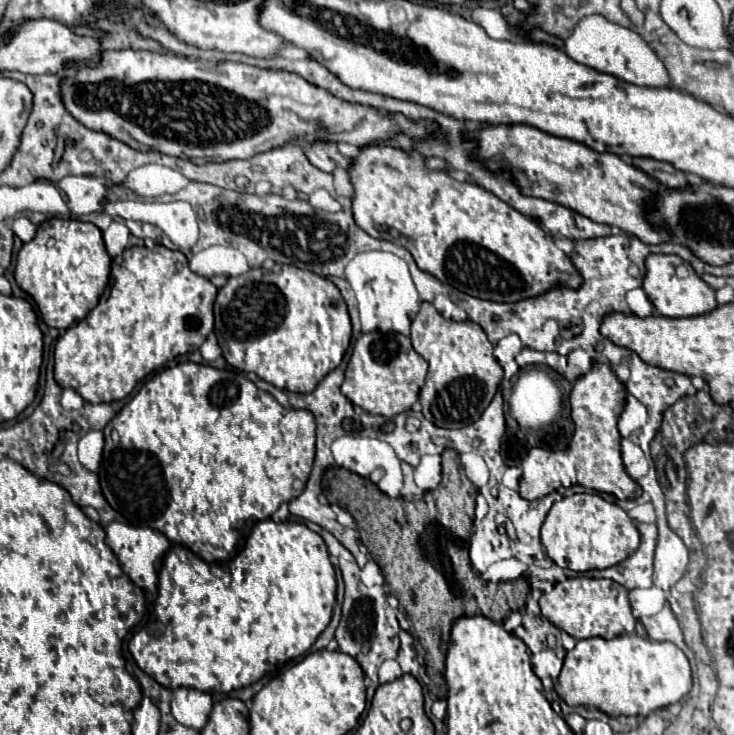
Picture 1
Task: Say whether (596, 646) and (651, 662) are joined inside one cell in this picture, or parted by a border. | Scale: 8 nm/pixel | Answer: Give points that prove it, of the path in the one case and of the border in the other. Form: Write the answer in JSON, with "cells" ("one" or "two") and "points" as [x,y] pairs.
{"cells":"one","points":[[624,657]]}

